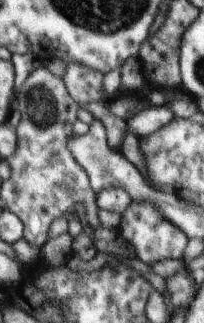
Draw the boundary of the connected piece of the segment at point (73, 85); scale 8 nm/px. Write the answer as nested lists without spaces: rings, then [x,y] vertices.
[[[71,62],[63,79],[68,92],[75,98],[77,104],[82,106],[91,102],[104,102],[106,97],[101,92],[103,74],[99,70],[93,70],[79,62]]]

